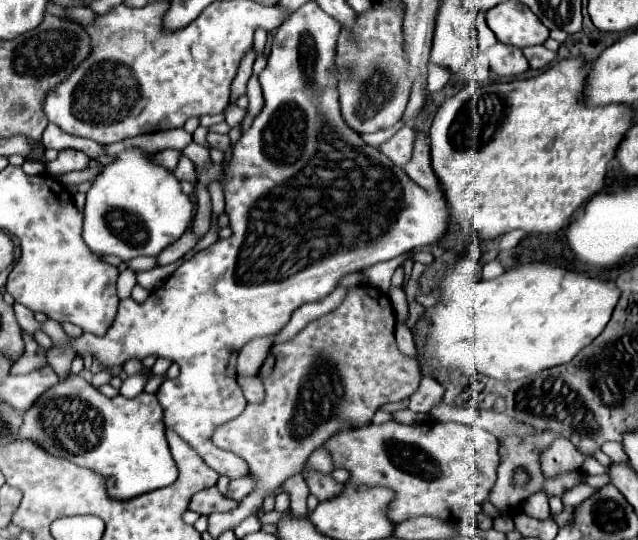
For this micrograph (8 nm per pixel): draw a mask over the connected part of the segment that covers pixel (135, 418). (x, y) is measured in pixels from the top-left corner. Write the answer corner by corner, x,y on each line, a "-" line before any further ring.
70,375
68,379
48,389
34,403
34,407
24,413
24,425
18,431
18,439
34,439
48,453
58,455
58,457
68,457
76,465
94,469
100,475
110,477
110,481
114,483
108,485
108,493
116,499
132,499
142,493
172,485
178,477
176,463
166,445
166,431
164,431
162,415
164,413
162,413
162,407
156,395
140,393
134,399
128,399
122,395
108,399
98,389
94,389
90,383
86,383
80,375

